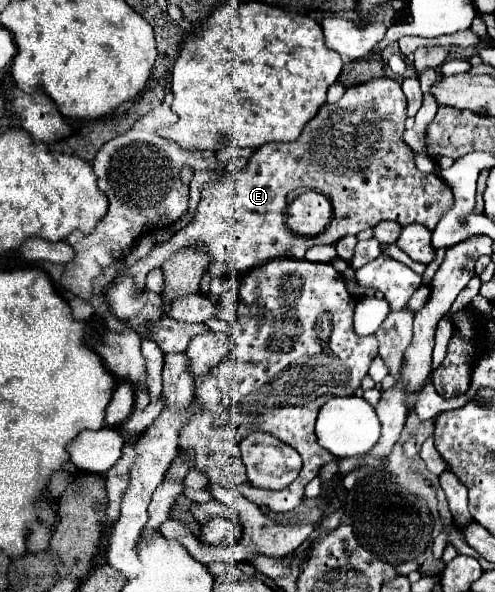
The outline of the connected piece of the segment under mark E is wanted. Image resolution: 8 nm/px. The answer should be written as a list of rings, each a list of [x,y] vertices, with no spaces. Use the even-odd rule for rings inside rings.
[[[376,78],[376,80],[370,80],[370,82],[366,82],[366,84],[358,84],[358,86],[348,88],[348,90],[344,92],[344,96],[338,100],[338,104],[324,104],[324,106],[318,110],[318,114],[304,126],[302,134],[300,134],[294,142],[270,142],[270,144],[266,144],[266,146],[262,146],[262,148],[258,148],[258,150],[254,152],[254,156],[248,160],[248,164],[246,164],[244,170],[240,170],[238,174],[222,172],[220,178],[218,178],[214,184],[208,184],[208,186],[202,190],[202,198],[200,198],[200,202],[198,202],[194,220],[192,220],[190,224],[186,224],[182,230],[178,230],[168,242],[156,244],[144,258],[136,260],[136,262],[130,266],[130,274],[134,276],[134,282],[136,282],[140,288],[144,288],[144,284],[146,284],[146,274],[148,274],[150,270],[160,268],[174,252],[178,252],[178,250],[182,250],[182,248],[190,248],[190,246],[204,248],[204,250],[210,254],[210,264],[208,264],[208,268],[206,268],[206,274],[210,274],[210,278],[222,278],[222,276],[224,276],[224,278],[238,278],[238,276],[242,276],[242,274],[246,274],[246,272],[250,272],[250,270],[254,270],[254,268],[258,268],[258,266],[262,266],[262,264],[266,264],[266,262],[270,262],[270,260],[274,260],[274,258],[304,260],[304,252],[306,252],[310,246],[314,246],[314,244],[336,244],[340,238],[344,238],[344,236],[348,236],[348,234],[356,236],[358,232],[362,232],[362,230],[366,230],[366,228],[374,228],[374,226],[376,226],[378,222],[382,222],[382,220],[394,220],[394,222],[398,222],[398,224],[402,224],[402,226],[412,224],[412,222],[418,222],[418,224],[426,226],[428,230],[434,230],[434,224],[438,224],[442,212],[446,212],[446,208],[450,208],[450,190],[442,184],[442,180],[438,180],[436,174],[422,174],[422,172],[416,168],[412,148],[402,140],[404,122],[406,122],[406,96],[404,96],[404,92],[402,92],[402,86],[400,86],[396,80],[390,80],[390,78]],[[300,188],[316,190],[316,192],[320,192],[320,194],[324,194],[324,196],[334,196],[334,216],[332,216],[330,224],[328,224],[318,236],[300,236],[300,234],[294,234],[294,232],[286,226],[284,216],[286,216],[286,208],[288,208],[288,194],[292,194],[292,192],[296,192],[296,190],[300,190]]]

